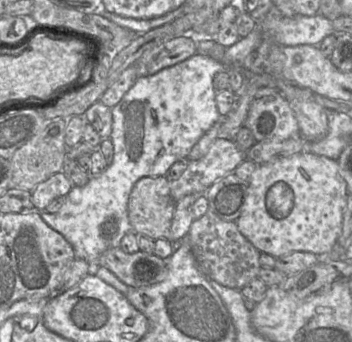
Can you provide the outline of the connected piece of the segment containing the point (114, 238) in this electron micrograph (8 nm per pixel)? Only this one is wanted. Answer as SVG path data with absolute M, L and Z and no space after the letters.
M201 54L154 74L140 76L120 102L111 108L113 127L110 139L114 146L112 163L101 174L91 176L84 186L74 186L64 196L64 203L56 213L40 211L41 218L59 232L72 245L76 258L84 259L93 268L99 268L99 258L103 252L120 246L124 235L131 231L128 217L128 201L135 183L143 177L166 175L178 160L186 159L193 146L219 120L213 86L213 79L219 72L228 71L223 63Z

